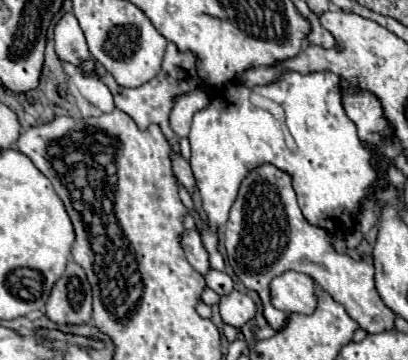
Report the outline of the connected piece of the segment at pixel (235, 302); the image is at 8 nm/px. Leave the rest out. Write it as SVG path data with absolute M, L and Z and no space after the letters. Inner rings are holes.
M233 290L231 294L221 296L219 314L221 314L223 324L229 324L229 326L241 330L243 324L247 324L255 316L255 312L257 312L257 306L247 294Z

